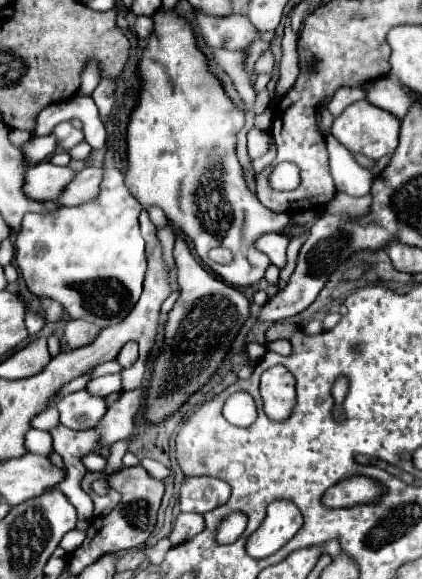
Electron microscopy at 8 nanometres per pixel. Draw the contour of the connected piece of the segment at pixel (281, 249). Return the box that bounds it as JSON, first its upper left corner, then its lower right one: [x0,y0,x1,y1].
[255,233,291,269]

